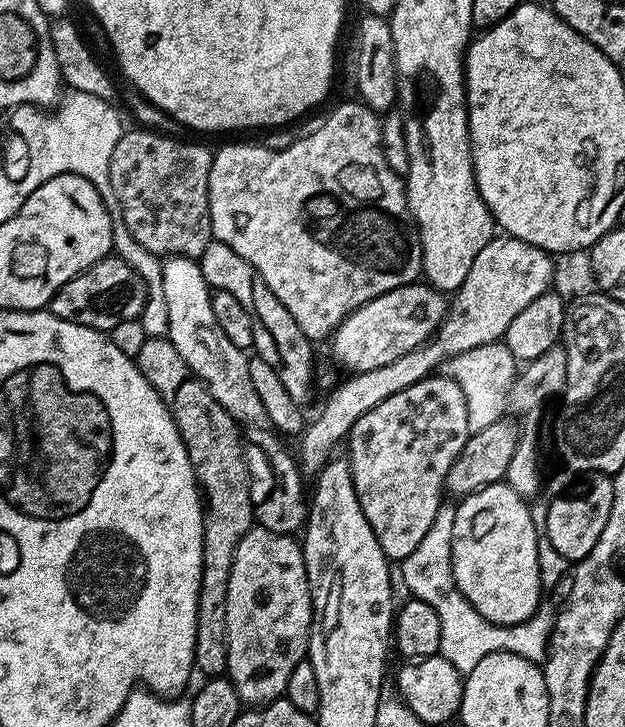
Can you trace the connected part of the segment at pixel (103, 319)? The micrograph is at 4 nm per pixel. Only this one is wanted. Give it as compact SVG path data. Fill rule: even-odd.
M109 254L82 270L70 282L66 282L52 295L51 312L66 322L93 328L105 334L111 333L118 322L138 320L144 309L146 289L142 278L126 266L122 257Z

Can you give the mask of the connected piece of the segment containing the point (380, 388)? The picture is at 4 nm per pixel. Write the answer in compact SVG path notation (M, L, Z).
M507 234L493 235L486 246L482 246L478 258L470 265L466 282L456 289L450 300L448 314L440 323L435 336L422 346L410 350L402 358L394 358L390 366L378 366L378 370L366 370L349 375L328 396L324 409L316 417L307 421L298 437L299 450L296 450L298 467L308 478L315 477L335 457L334 450L340 440L351 432L354 422L362 418L378 402L386 402L394 394L414 386L419 380L427 380L443 365L444 361L474 350L474 346L497 343L506 334L510 322L534 302L534 298L544 295L553 287L553 257L530 242L522 242Z

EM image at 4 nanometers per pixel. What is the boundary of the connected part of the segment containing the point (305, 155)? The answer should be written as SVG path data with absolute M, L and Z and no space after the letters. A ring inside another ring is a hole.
M362 102L356 104L340 104L309 136L288 144L285 148L263 148L260 144L228 144L225 148L216 148L210 166L210 222L212 235L230 250L235 250L258 270L258 274L274 290L274 298L290 310L290 318L298 322L298 330L306 334L309 340L327 341L336 328L354 310L361 308L366 302L394 290L398 286L415 284L422 276L422 246L420 232L408 209L408 190L405 181L390 166L386 166L386 158L382 154L382 138L380 137L381 117Z

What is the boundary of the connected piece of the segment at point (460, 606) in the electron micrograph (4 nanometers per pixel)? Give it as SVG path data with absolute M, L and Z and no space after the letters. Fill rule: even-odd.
M452 502L441 503L434 522L430 522L430 530L405 560L399 561L398 576L404 579L411 595L417 600L426 602L426 606L434 609L438 614L438 622L442 622L442 642L439 655L446 658L462 674L474 670L486 654L495 652L509 652L518 654L518 658L526 658L531 664L543 665L548 659L548 649L552 639L552 629L556 626L557 605L552 605L548 598L541 599L536 607L536 613L529 620L521 624L491 624L458 590L454 582L452 569L452 535L454 534L454 518L456 517L456 504Z

